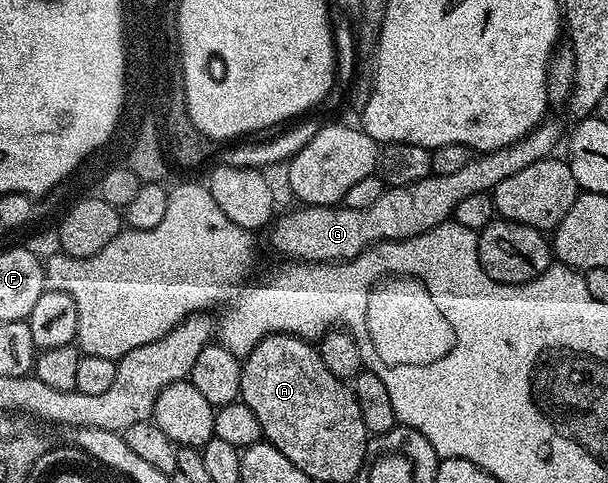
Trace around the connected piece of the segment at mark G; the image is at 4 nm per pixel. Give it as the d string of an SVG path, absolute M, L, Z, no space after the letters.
M548 118L510 146L473 155L466 167L455 174L427 176L422 178L422 182L414 182L405 188L385 187L382 198L378 198L374 206L366 206L366 210L350 210L343 206L296 206L293 212L286 213L281 220L279 217L271 225L272 248L288 256L284 258L296 262L322 264L353 260L373 244L386 240L405 240L426 234L426 230L434 230L434 226L451 221L454 206L458 206L462 198L470 194L491 193L492 188L510 178L510 174L518 174L518 170L531 166L533 162L549 159L559 140L560 128Z

